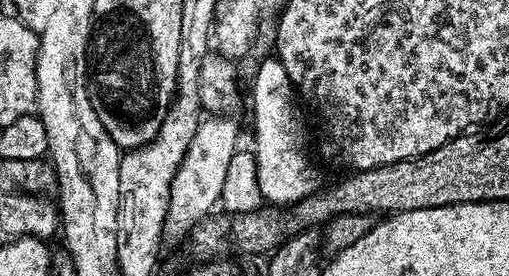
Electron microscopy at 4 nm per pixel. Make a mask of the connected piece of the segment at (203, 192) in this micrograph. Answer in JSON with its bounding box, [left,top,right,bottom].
[166,115,237,236]

